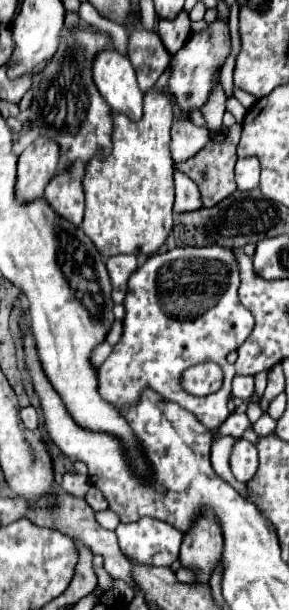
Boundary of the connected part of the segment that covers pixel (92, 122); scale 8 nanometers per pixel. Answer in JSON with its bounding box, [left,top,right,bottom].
[29,23,113,169]

